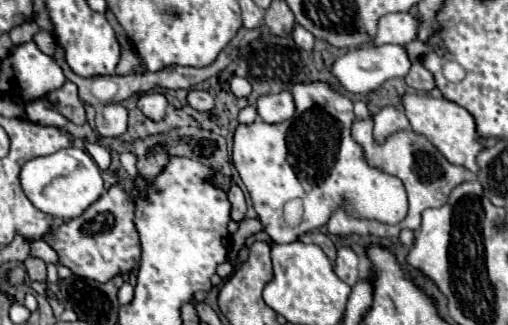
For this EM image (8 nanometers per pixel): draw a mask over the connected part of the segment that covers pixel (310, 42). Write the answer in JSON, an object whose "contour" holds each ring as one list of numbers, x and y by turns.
{"contour":[[294,25,292,39,296,41,298,47,304,47,306,51,310,51,314,47,314,35,308,33,308,31,304,31,304,27,300,27,300,25]]}

